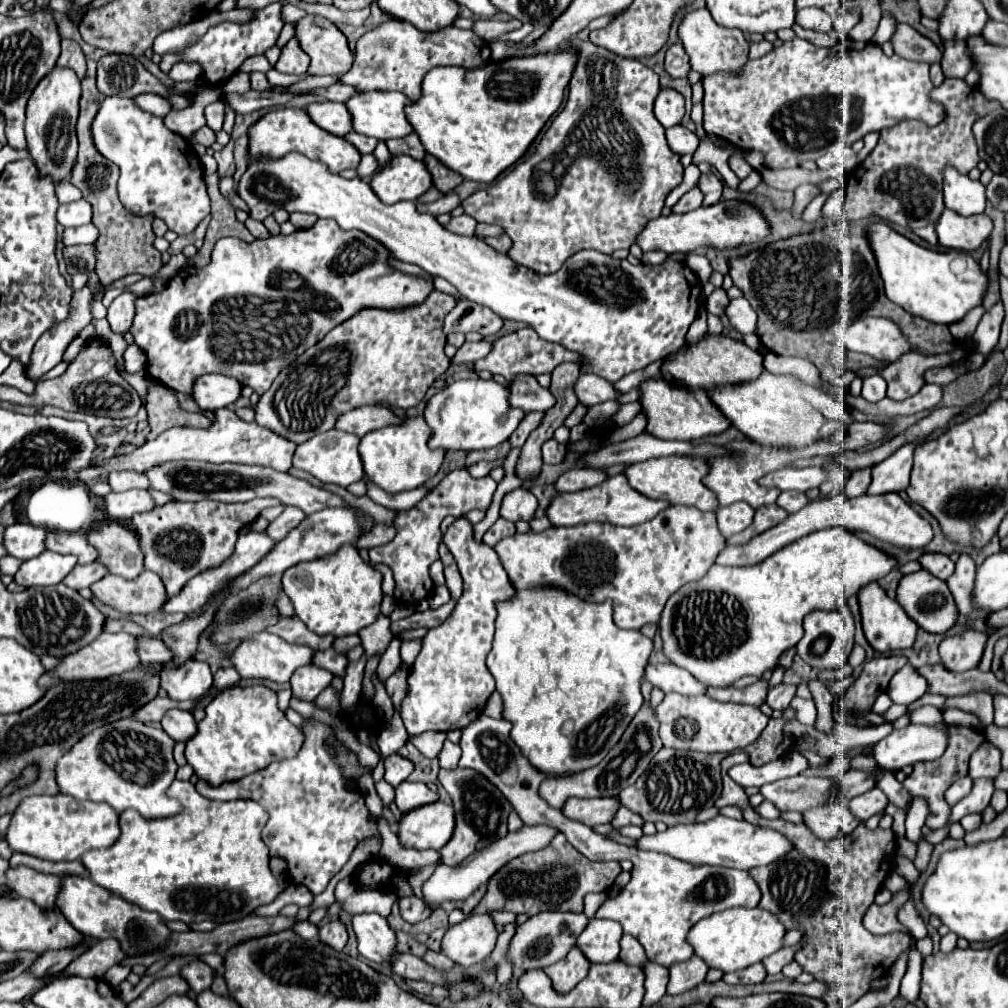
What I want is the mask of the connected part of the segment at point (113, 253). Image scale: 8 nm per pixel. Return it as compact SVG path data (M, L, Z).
M84 77L82 79L82 99L80 99L80 117L78 117L78 157L72 169L72 185L76 185L84 199L92 205L92 223L96 225L96 229L100 231L100 237L96 239L94 247L96 247L96 273L100 277L100 281L104 285L110 285L112 281L128 275L128 273L140 273L144 277L154 277L162 267L162 255L152 247L154 241L154 233L152 233L152 221L154 215L134 215L128 213L126 207L120 203L118 193L116 193L116 183L120 177L120 169L118 165L110 163L102 153L98 153L96 145L94 145L94 137L92 137L92 121L102 105L104 95L98 93L96 89L96 81L92 77Z

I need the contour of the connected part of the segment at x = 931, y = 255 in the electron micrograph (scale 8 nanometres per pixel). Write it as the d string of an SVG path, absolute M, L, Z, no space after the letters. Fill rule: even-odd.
M886 223L868 227L868 239L874 249L878 269L882 273L886 297L922 319L952 325L962 321L968 311L982 305L988 289L988 273L966 251L932 251L906 239Z

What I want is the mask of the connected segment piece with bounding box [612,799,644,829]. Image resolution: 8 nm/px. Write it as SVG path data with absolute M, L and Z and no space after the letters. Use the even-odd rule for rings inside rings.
M618 799L618 813L614 815L614 819L612 819L612 825L614 825L614 829L620 829L622 825L642 825L644 823L644 819L642 817L638 817L636 813L632 813L630 809L626 809L622 803L620 803L620 799Z

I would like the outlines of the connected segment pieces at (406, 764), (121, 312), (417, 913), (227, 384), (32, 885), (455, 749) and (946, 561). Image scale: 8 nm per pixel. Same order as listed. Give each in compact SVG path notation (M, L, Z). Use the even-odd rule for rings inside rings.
M392 753L384 759L384 767L386 767L386 775L384 779L390 783L390 785L400 785L402 781L408 779L408 775L414 771L414 765L410 759L404 759L400 757L398 753Z
M124 291L108 307L108 321L114 333L126 333L130 329L130 321L134 319L134 313L136 313L136 307L134 307L136 299L138 299L136 293Z
M416 895L398 897L398 907L400 907L400 915L408 923L418 923L418 921L426 919L432 913L430 909L426 909L424 901L420 897L416 897Z
M202 375L194 381L192 397L200 409L216 411L228 407L240 397L240 385L226 375Z
M28 867L8 869L4 883L10 885L18 897L32 899L42 909L56 909L56 897L62 889L62 879L58 875L44 875Z
M444 741L444 747L442 747L442 751L438 753L438 761L440 761L440 767L444 767L444 769L454 769L456 765L458 765L458 759L460 759L460 747L456 745L456 743L452 743L452 741Z
M924 553L920 559L922 567L926 571L930 571L934 577L946 581L952 573L954 573L954 563L948 555L942 555L942 553Z

